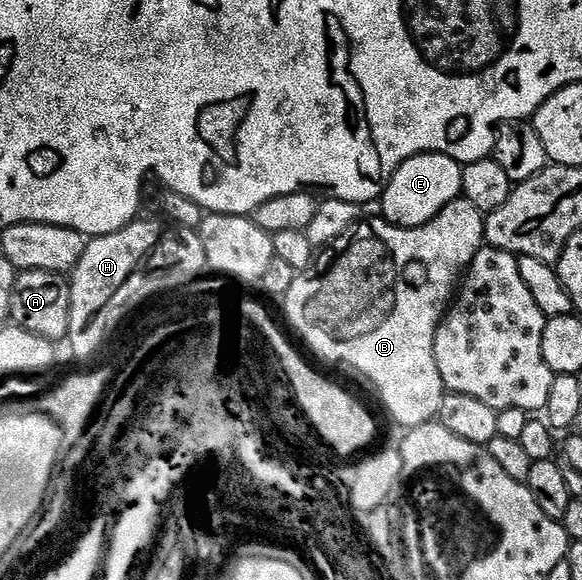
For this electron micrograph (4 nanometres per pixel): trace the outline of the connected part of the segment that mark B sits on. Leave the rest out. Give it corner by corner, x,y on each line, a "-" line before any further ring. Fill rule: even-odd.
462,198
449,202
442,210
429,222
425,222
419,228
398,228
396,224
390,224
388,220
382,218
360,219
345,234
341,234
335,243
330,245
331,257
327,260
324,268
312,267
306,274
296,275
295,281
289,286
289,290
282,297
281,308
287,311
287,320
299,331
299,336
320,356
323,360
328,360
331,364
347,363
355,372
360,372
373,387
379,391
379,396
383,399
383,404
387,407
387,412
406,430
420,428
422,424
430,424
438,417
441,410
441,402
445,395
445,389
441,382
441,374
437,370
437,362
433,354
433,342
439,329
439,321
443,319
443,313
447,311
460,283
461,274
467,271
467,267
473,262
473,258
485,246
487,225
484,213
473,206
473,202

